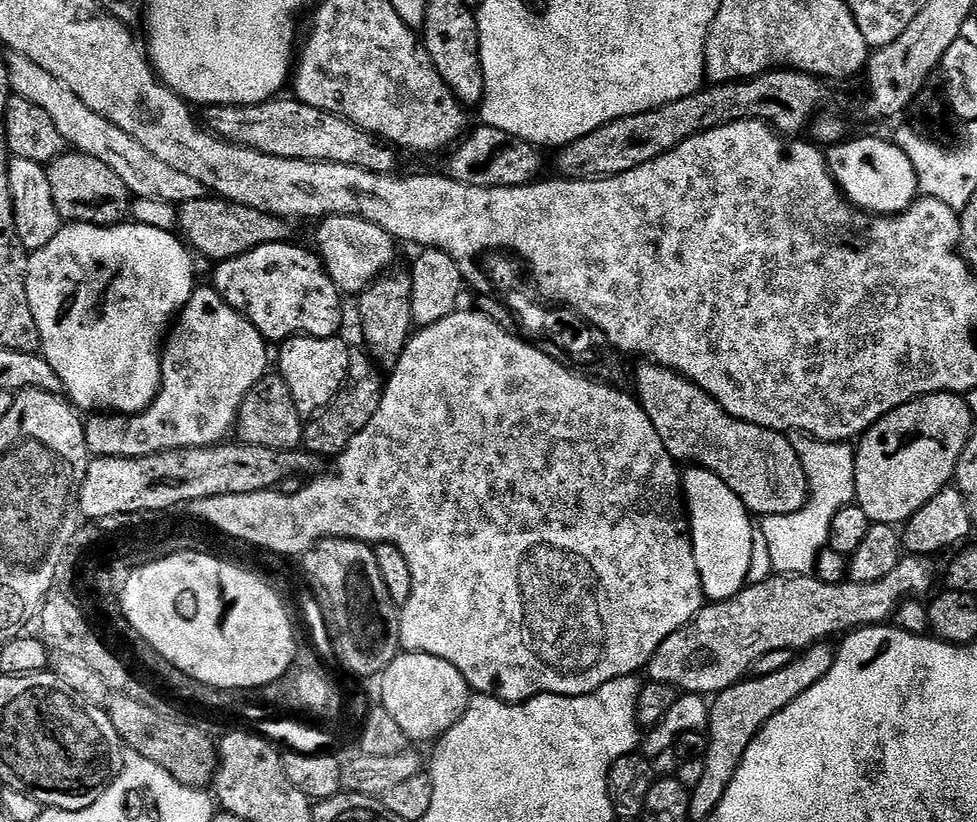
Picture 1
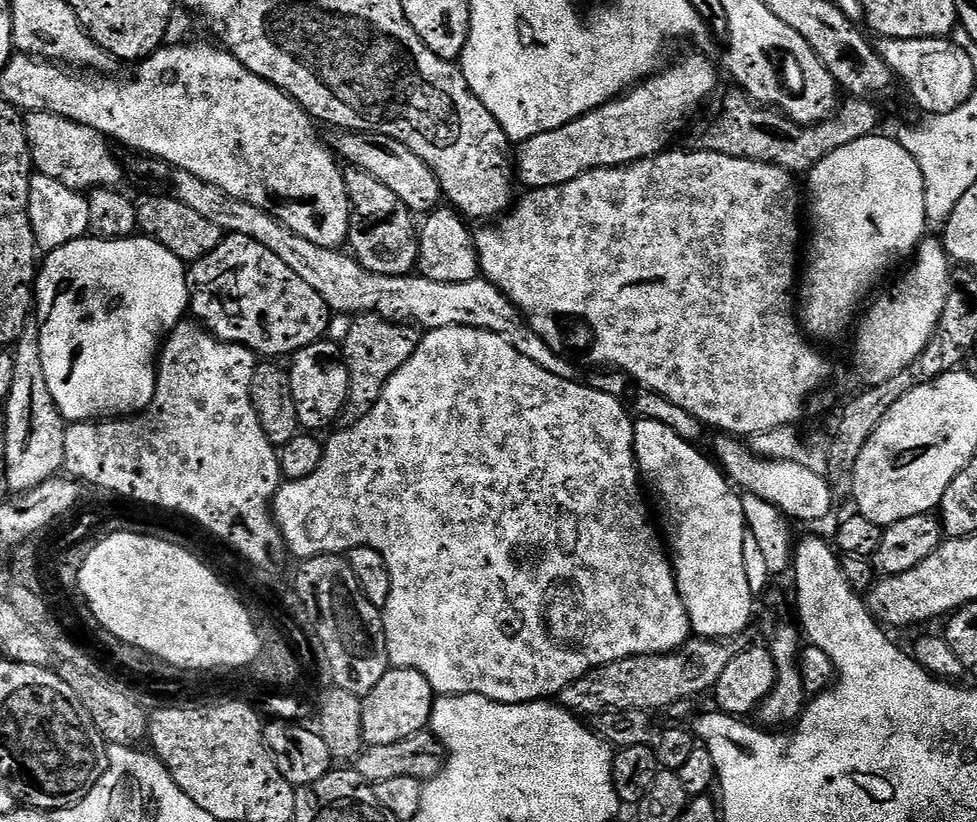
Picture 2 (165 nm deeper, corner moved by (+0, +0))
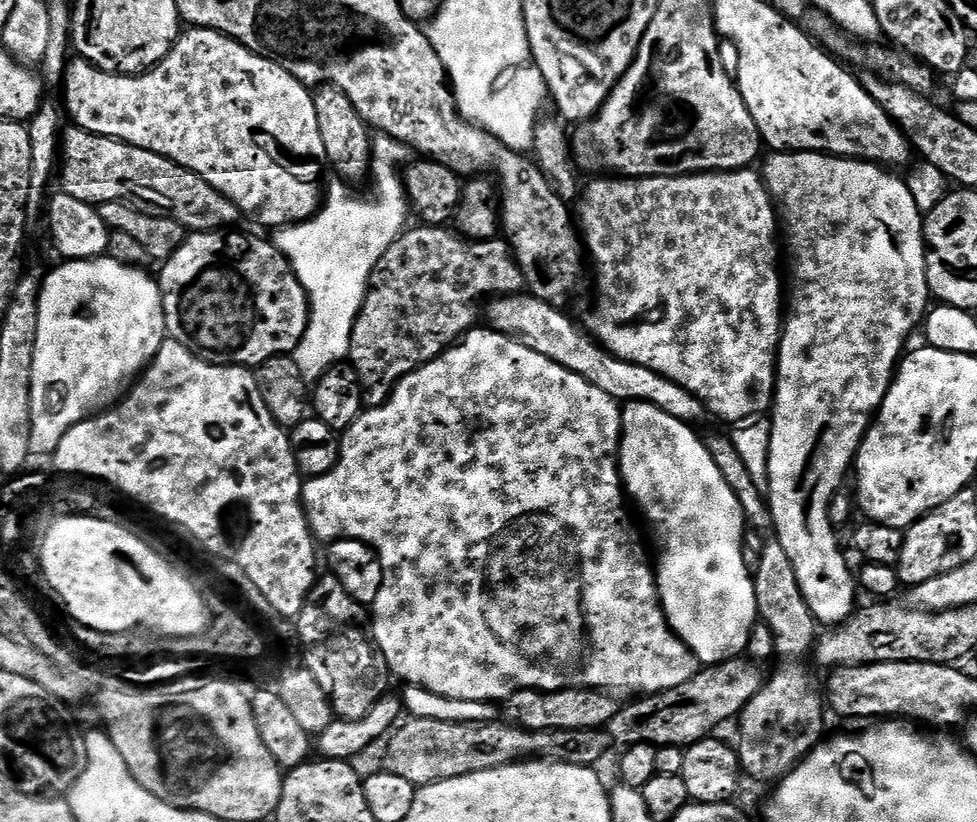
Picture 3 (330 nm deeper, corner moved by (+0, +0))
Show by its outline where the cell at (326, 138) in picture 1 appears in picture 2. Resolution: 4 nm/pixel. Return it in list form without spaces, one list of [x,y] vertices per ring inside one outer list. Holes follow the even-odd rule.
[[[340,130],[335,135],[332,144],[330,140],[331,151],[345,165],[372,175],[390,190],[394,190],[413,214],[427,214],[441,207],[442,193],[434,170],[430,170],[430,166],[426,166],[426,162],[422,162],[422,158],[418,158],[410,146],[402,146],[402,142],[377,132]]]

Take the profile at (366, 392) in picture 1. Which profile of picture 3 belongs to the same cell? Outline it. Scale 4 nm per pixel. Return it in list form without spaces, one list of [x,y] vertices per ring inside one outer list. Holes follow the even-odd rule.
[[[448,226],[419,227],[401,232],[390,250],[382,254],[368,286],[368,297],[354,322],[348,360],[364,387],[365,401],[372,406],[386,403],[396,383],[406,378],[406,374],[430,363],[461,339],[477,323],[476,311],[479,308],[481,311],[485,301],[497,296],[514,296],[526,288],[524,274],[507,239],[470,240]]]

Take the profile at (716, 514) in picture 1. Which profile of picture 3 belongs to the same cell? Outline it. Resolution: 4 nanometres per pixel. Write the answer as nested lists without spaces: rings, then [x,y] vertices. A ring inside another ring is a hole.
[[[625,403],[620,431],[620,480],[627,499],[633,505],[636,503],[660,531],[660,564],[658,560],[654,571],[664,617],[697,661],[707,666],[743,657],[758,615],[753,573],[748,572],[743,562],[746,521],[742,506],[715,466],[701,434],[692,428],[695,427],[691,423],[674,418],[653,404]]]

